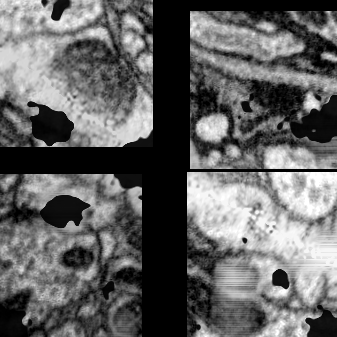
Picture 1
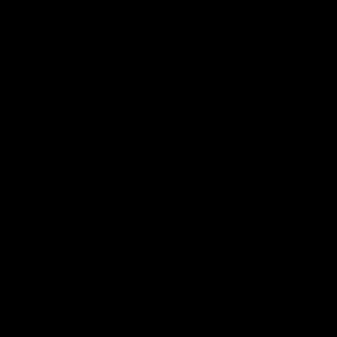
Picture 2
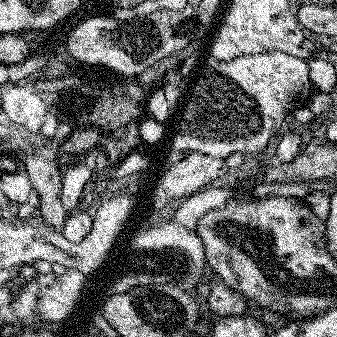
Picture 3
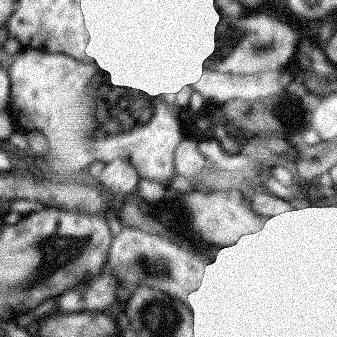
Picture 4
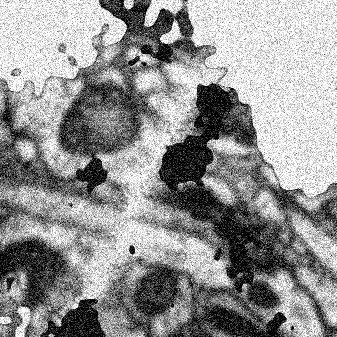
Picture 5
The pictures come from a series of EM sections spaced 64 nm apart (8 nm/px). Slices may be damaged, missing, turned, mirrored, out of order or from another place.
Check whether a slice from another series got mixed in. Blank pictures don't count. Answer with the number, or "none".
none

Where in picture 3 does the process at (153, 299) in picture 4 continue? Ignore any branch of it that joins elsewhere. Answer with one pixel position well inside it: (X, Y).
(163, 313)

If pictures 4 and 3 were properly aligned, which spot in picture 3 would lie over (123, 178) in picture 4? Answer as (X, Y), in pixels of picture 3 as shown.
(196, 173)

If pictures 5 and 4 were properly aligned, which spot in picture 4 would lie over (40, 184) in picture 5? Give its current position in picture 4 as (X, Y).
(57, 179)

